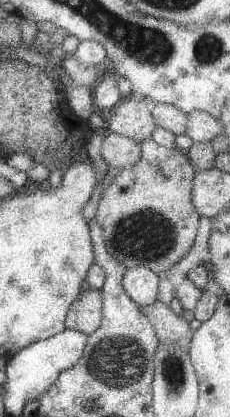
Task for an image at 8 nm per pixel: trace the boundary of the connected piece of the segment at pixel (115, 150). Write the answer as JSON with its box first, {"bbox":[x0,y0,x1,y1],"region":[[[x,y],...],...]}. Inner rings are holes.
{"bbox":[100,132,140,168],"region":[[[105,132],[100,155],[107,167],[128,168],[140,158],[140,142],[122,135]]]}

